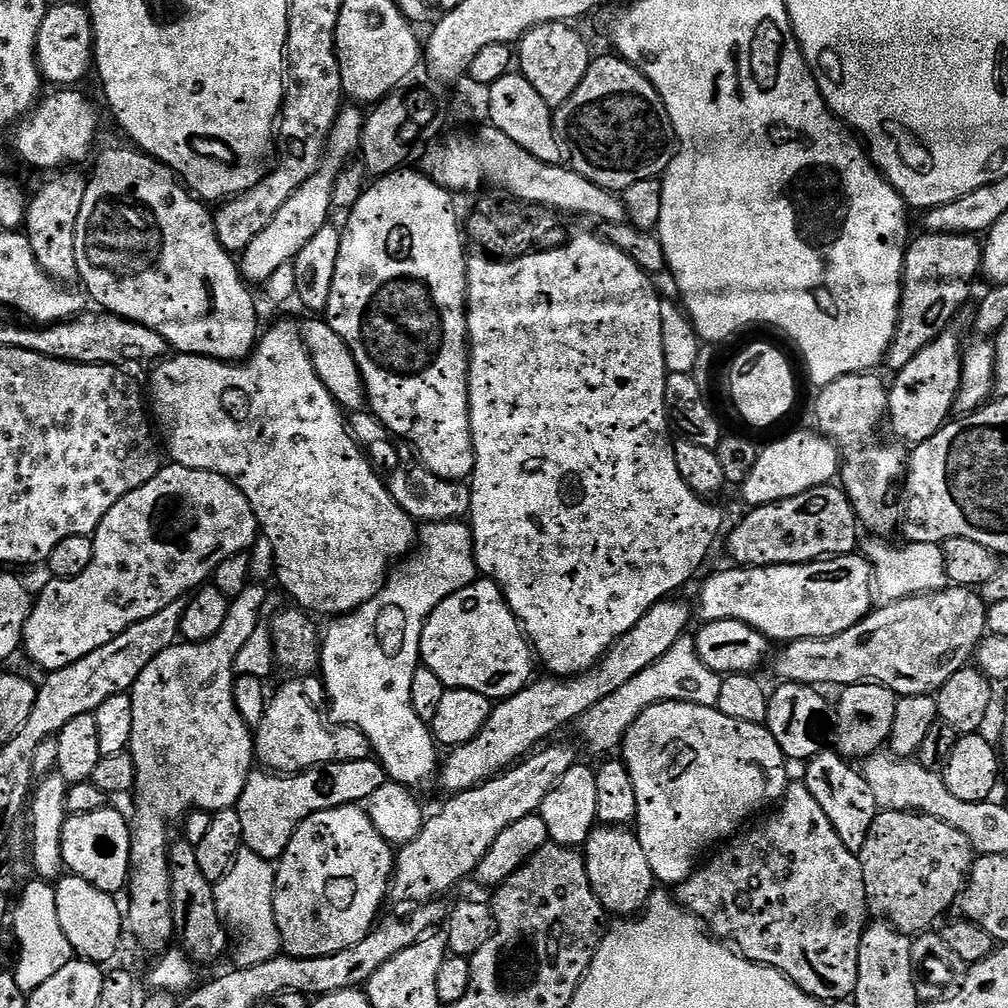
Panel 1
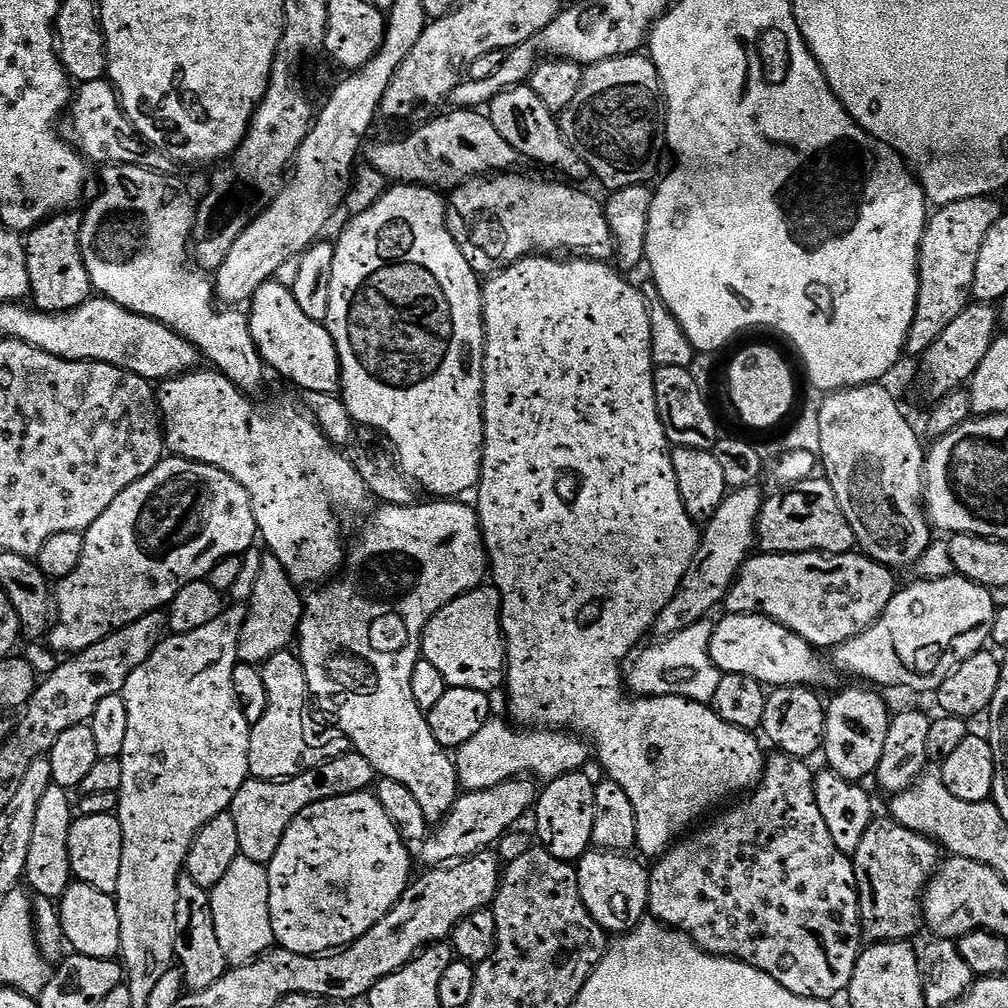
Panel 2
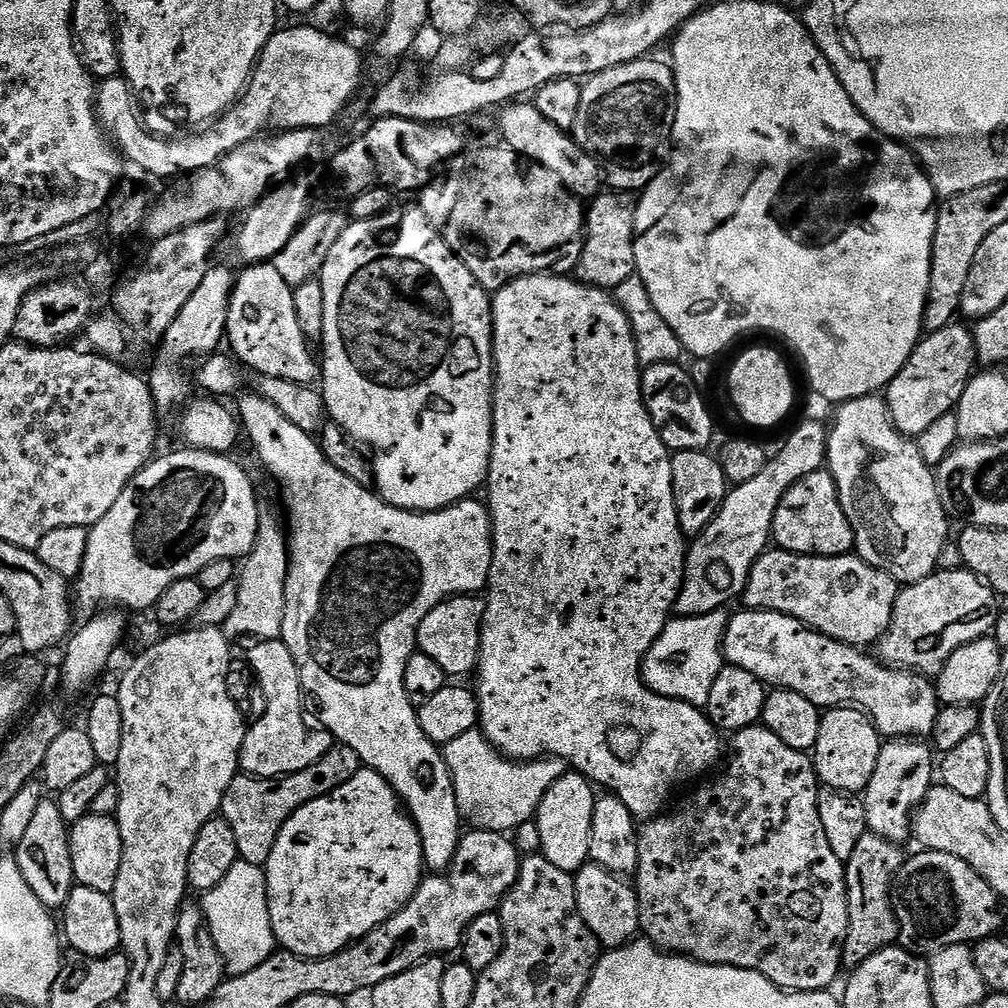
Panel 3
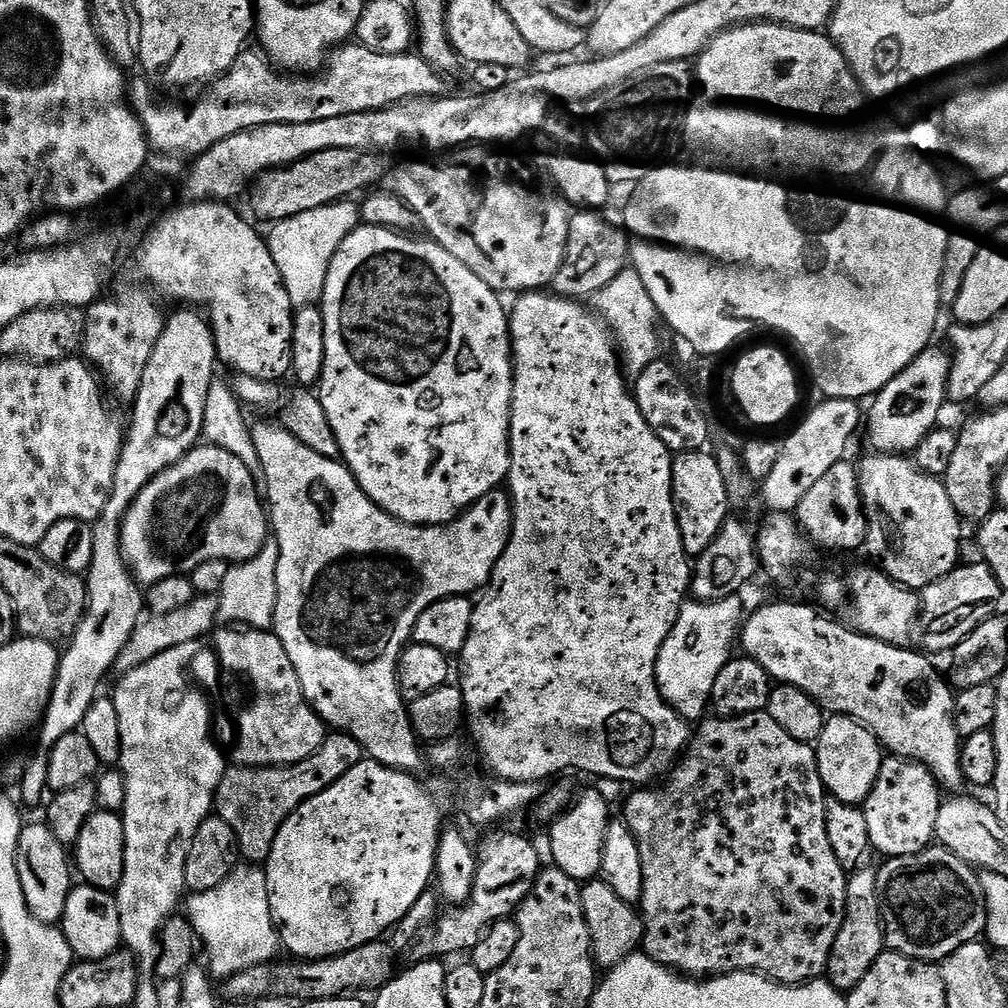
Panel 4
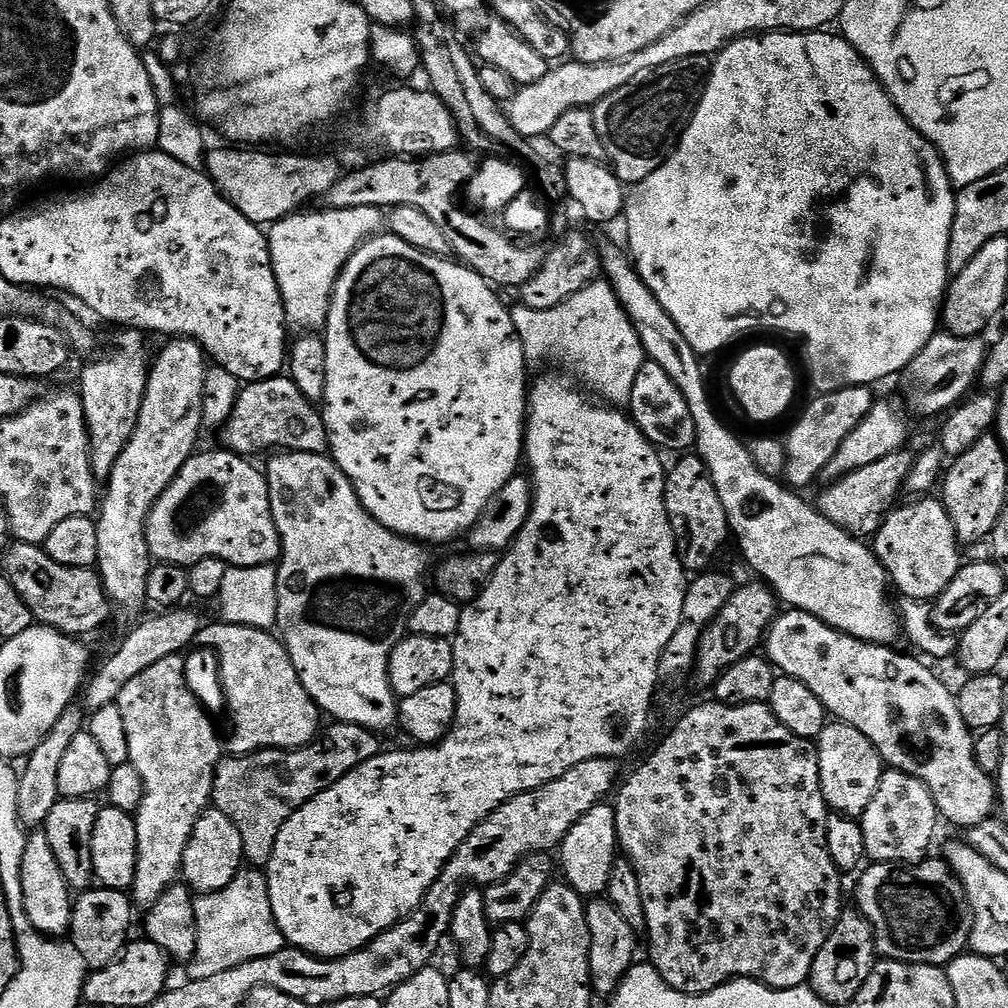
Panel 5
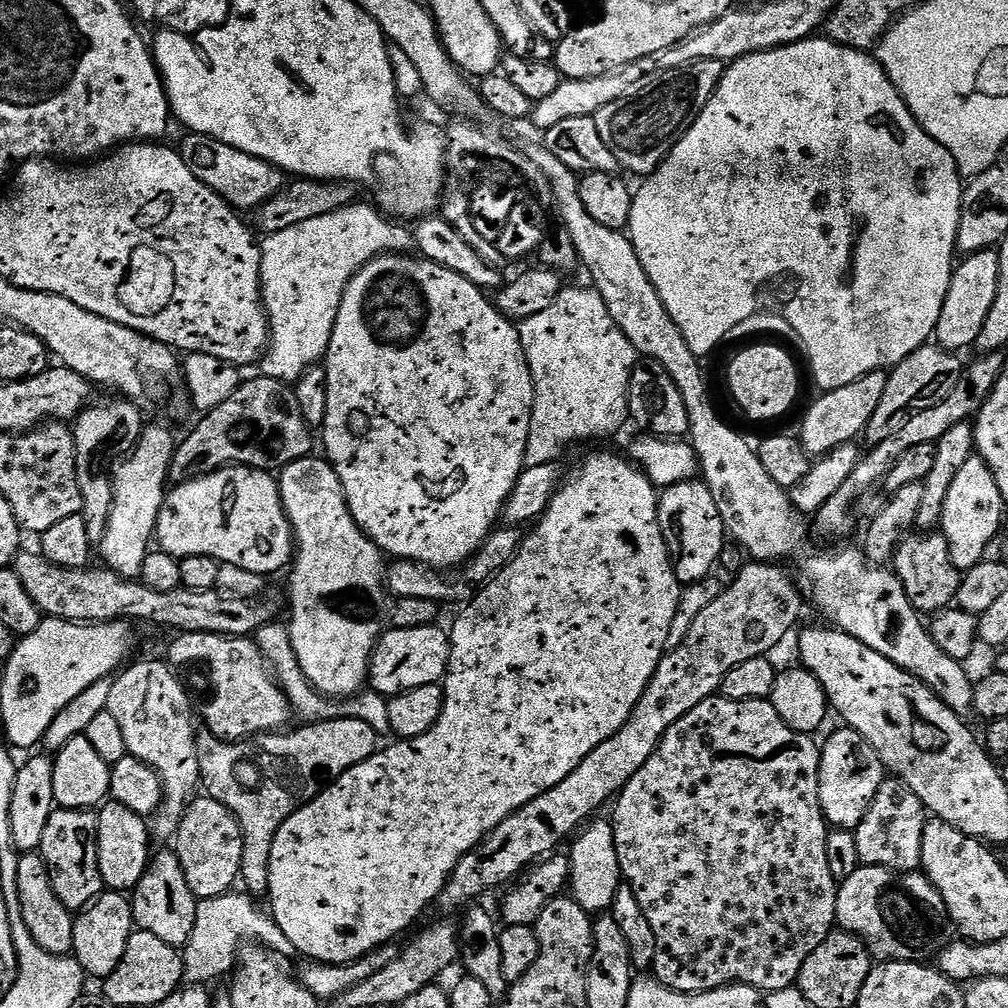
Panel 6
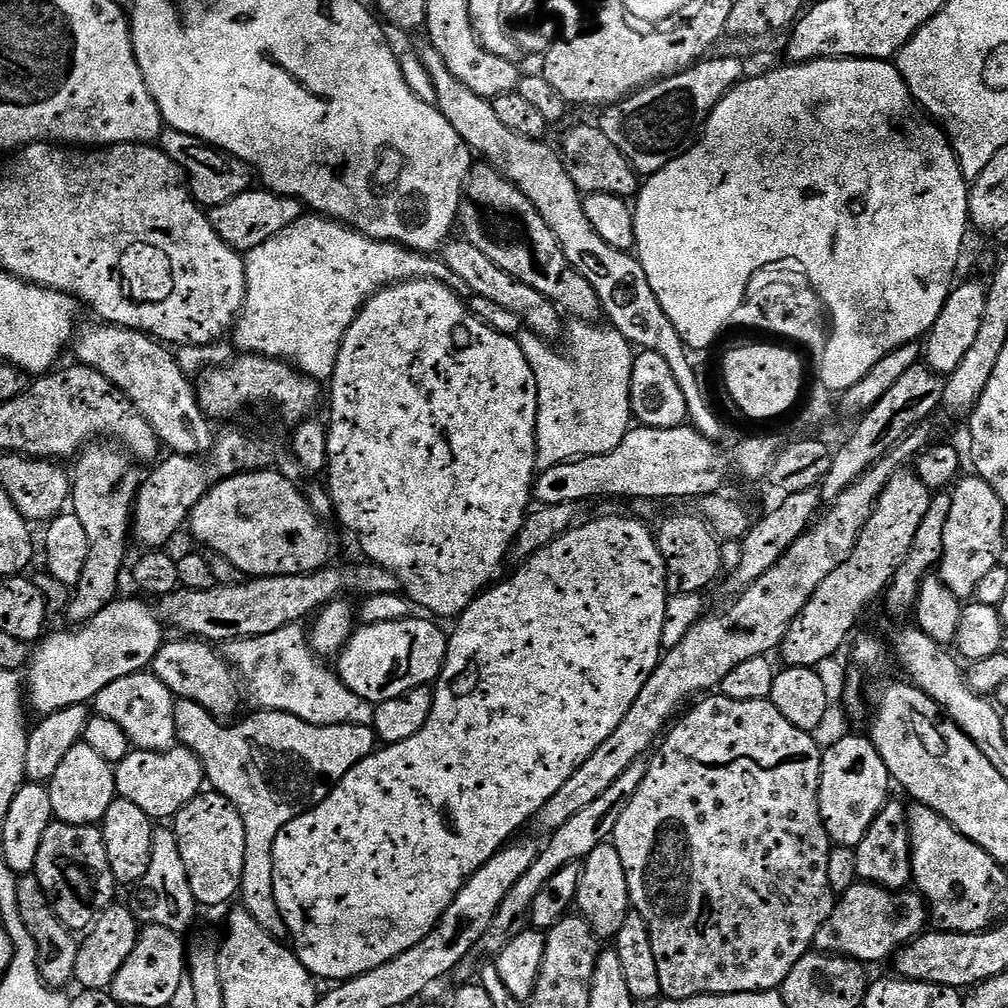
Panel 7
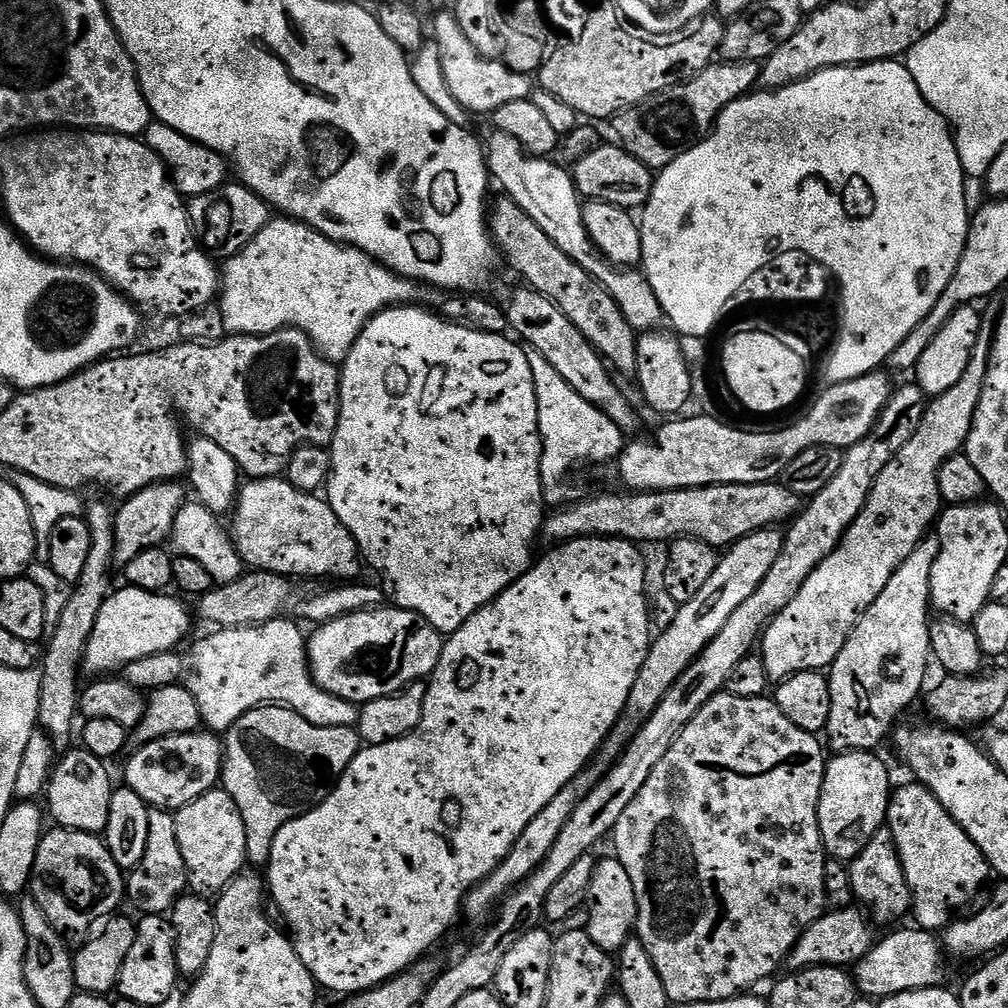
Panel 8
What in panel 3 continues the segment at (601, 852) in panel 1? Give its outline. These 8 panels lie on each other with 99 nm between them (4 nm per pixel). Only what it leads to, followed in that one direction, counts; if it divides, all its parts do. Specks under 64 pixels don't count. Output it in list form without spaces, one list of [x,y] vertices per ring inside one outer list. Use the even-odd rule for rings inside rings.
[[[589,862],[575,873],[574,879],[578,914],[582,914],[582,922],[590,926],[597,942],[611,950],[637,939],[640,932],[640,903],[635,887],[625,877],[615,876],[610,870]]]

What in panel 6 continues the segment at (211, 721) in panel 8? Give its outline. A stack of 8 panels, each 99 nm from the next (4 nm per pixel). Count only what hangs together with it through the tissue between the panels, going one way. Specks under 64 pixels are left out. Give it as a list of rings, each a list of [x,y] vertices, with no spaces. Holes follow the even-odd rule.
[[[273,622],[264,624],[261,628],[256,629],[254,633],[256,645],[260,647],[260,652],[266,659],[268,659],[268,667],[272,669],[277,684],[280,689],[288,695],[288,702],[293,713],[296,712],[301,716],[301,721],[317,724],[323,720],[337,720],[339,716],[349,716],[350,718],[358,718],[364,720],[366,726],[370,726],[376,732],[377,737],[384,738],[391,733],[392,727],[390,726],[390,710],[388,709],[388,700],[385,697],[378,695],[377,692],[368,690],[363,694],[357,694],[351,698],[345,699],[343,702],[337,702],[335,699],[322,695],[322,693],[308,681],[306,674],[302,674],[302,668],[298,666],[298,656],[294,654],[294,644],[290,642],[290,634],[287,627],[283,623]]]

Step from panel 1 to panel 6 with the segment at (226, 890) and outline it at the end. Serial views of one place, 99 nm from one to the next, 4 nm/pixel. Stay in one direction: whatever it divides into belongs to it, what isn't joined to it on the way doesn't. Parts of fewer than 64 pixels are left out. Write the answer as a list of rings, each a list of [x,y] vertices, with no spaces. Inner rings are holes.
[[[233,890],[224,896],[197,903],[194,930],[182,949],[185,985],[208,986],[211,985],[211,980],[216,980],[219,976],[227,977],[230,970],[237,967],[238,957],[242,952],[240,944],[248,946],[255,941],[257,945],[267,948],[280,958],[297,955],[296,947],[292,945],[290,938],[286,938],[286,934],[282,934],[271,915],[265,909],[263,912],[255,903],[259,904],[251,895],[240,890]]]

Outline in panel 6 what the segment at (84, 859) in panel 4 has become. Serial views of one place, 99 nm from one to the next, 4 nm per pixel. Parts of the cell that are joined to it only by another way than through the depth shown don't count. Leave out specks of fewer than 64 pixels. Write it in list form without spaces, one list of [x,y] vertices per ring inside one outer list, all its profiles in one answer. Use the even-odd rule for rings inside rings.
[[[108,802],[99,809],[96,821],[98,822],[98,838],[96,839],[96,845],[98,846],[98,870],[102,870],[104,887],[108,891],[105,891],[104,895],[96,899],[94,903],[89,904],[87,908],[83,909],[75,917],[74,946],[72,947],[72,956],[82,966],[85,977],[88,978],[92,978],[92,976],[103,978],[114,974],[118,962],[122,962],[122,958],[126,954],[126,946],[130,942],[134,931],[132,902],[125,894],[131,893],[132,889],[138,886],[138,882],[150,867],[150,852],[148,854],[150,824],[145,817],[134,814],[134,810],[130,810],[126,806]]]

